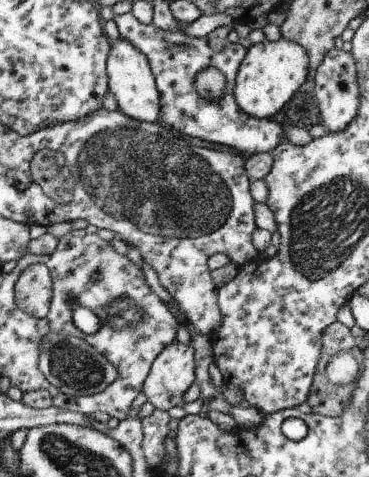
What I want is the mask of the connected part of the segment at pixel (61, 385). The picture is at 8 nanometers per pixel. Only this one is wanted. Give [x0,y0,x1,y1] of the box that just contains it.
[37,331,116,397]

